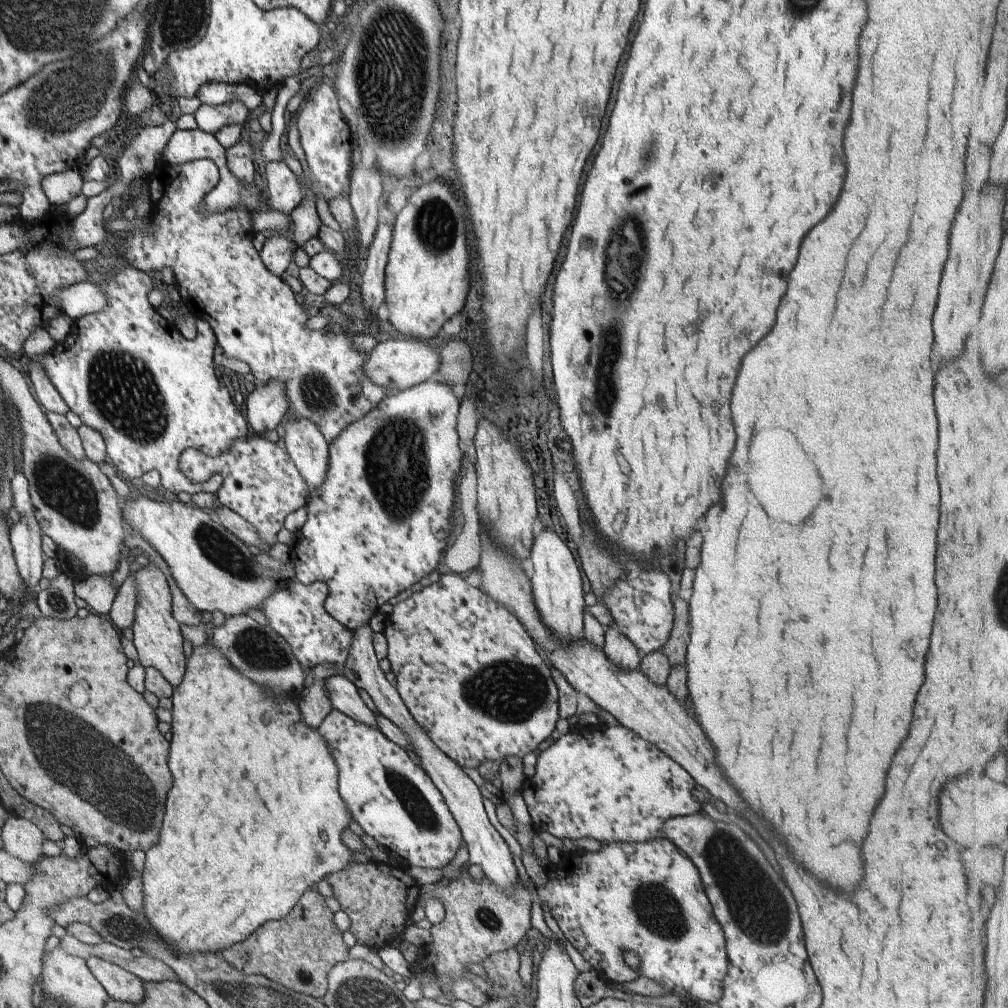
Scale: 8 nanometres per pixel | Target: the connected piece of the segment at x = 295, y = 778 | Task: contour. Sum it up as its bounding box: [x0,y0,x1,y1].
[142,645,356,955]

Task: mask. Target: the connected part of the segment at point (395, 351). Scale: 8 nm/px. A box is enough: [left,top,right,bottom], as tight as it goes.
[363,338,439,394]

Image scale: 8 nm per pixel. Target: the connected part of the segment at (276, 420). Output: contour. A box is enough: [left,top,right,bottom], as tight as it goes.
[246,379,289,436]

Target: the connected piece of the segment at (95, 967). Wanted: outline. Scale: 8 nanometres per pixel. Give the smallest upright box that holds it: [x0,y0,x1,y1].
[86,956,144,1003]

